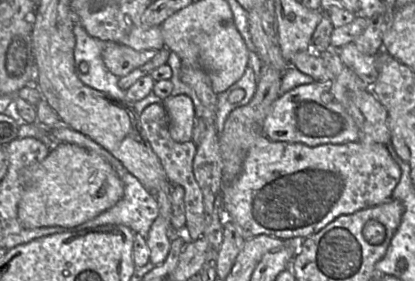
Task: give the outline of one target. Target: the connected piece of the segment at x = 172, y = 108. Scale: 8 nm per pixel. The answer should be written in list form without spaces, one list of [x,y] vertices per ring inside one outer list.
[[[186,95],[169,96],[162,101],[168,117],[168,128],[172,139],[179,143],[192,140],[195,123],[194,106]]]

